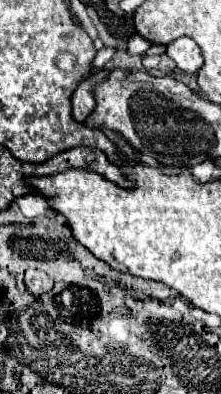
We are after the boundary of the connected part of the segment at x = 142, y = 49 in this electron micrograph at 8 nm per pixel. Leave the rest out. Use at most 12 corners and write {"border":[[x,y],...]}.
{"border":[[135,33],[127,42],[130,55],[144,55],[151,43]]}

